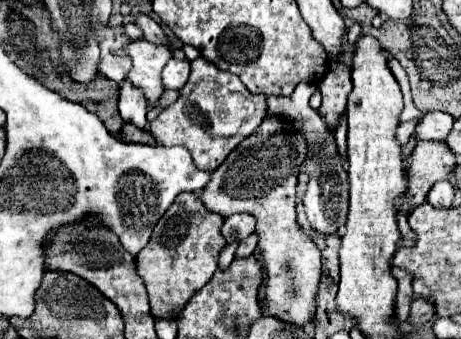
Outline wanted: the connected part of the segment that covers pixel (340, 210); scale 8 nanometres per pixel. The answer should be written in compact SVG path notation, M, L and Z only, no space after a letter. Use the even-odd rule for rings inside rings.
M299 84L291 96L269 96L267 98L267 104L269 104L267 114L285 116L285 120L289 124L295 124L299 128L299 132L307 138L307 144L309 144L307 150L309 152L307 152L307 158L305 158L303 166L309 172L309 184L307 184L307 190L305 190L303 206L305 206L309 224L319 234L325 234L325 236L339 234L341 236L343 230L345 230L347 210L349 210L347 168L345 168L345 158L341 158L339 152L337 152L333 132L327 128L321 114L309 106L309 98L315 90L317 90L315 84Z

